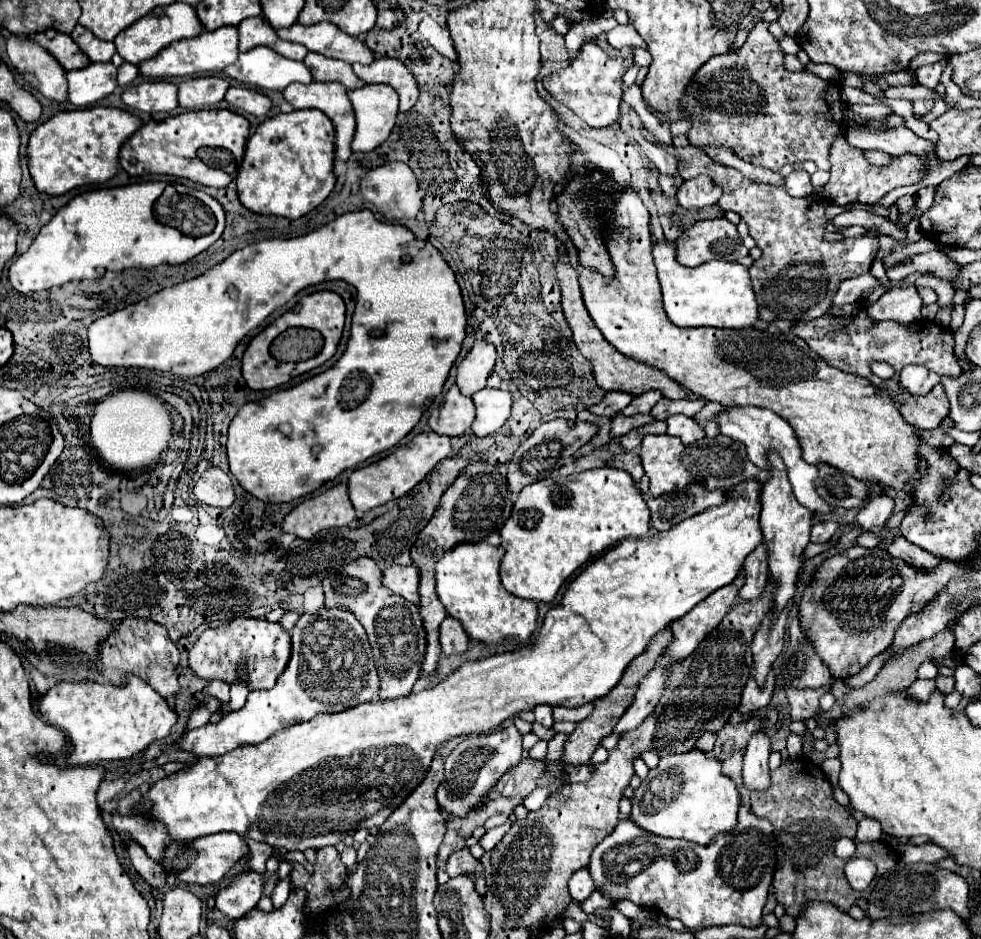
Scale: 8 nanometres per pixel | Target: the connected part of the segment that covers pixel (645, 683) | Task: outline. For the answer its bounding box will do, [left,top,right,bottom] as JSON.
[614,666,670,734]

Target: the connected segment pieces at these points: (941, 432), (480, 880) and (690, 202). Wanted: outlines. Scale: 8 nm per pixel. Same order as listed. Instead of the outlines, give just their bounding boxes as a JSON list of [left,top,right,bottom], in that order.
[[920,416,955,449],[446,848,486,894],[676,176,722,208]]

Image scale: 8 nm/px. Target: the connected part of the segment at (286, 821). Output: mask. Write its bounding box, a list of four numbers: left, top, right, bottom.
[142,480,762,852]

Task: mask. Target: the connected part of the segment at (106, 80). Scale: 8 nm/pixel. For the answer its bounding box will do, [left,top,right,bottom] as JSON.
[68,62,116,108]

